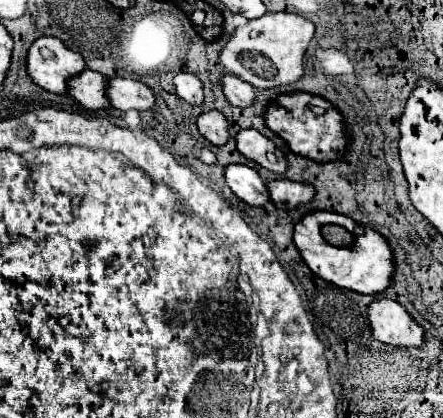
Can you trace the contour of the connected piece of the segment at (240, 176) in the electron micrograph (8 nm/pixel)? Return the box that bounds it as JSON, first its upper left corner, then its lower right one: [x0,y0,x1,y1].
[225,164,271,206]

